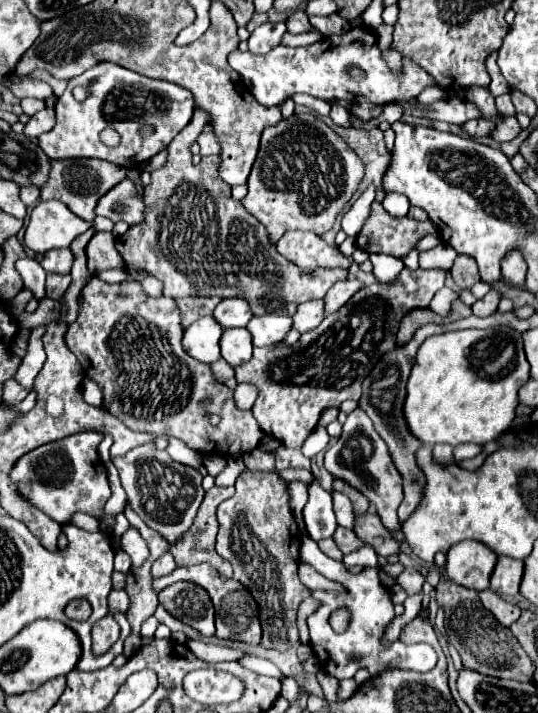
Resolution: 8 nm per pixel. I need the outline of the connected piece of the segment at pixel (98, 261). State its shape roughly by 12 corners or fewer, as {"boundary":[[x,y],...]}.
{"boundary":[[95,233],[87,245],[91,275],[127,265],[115,249],[111,233]]}

